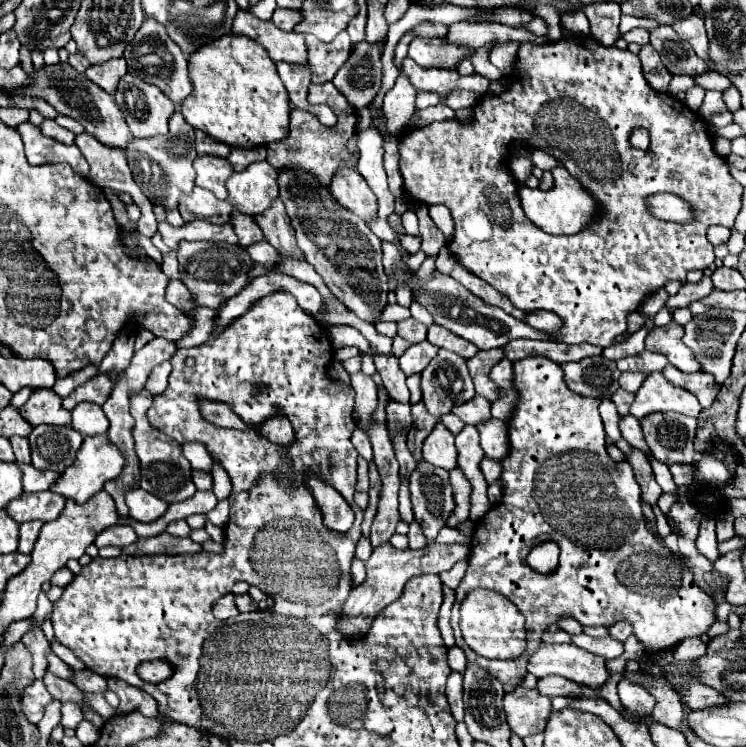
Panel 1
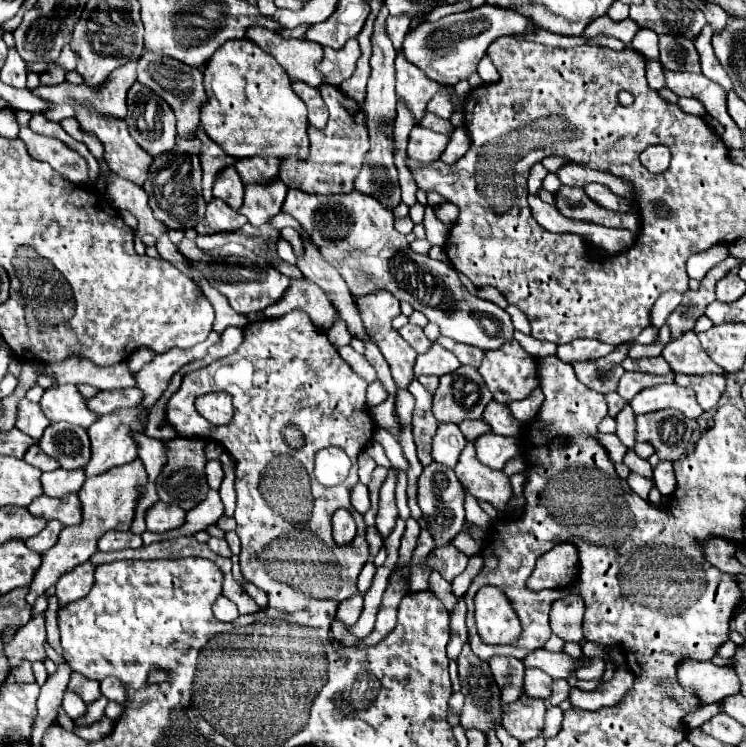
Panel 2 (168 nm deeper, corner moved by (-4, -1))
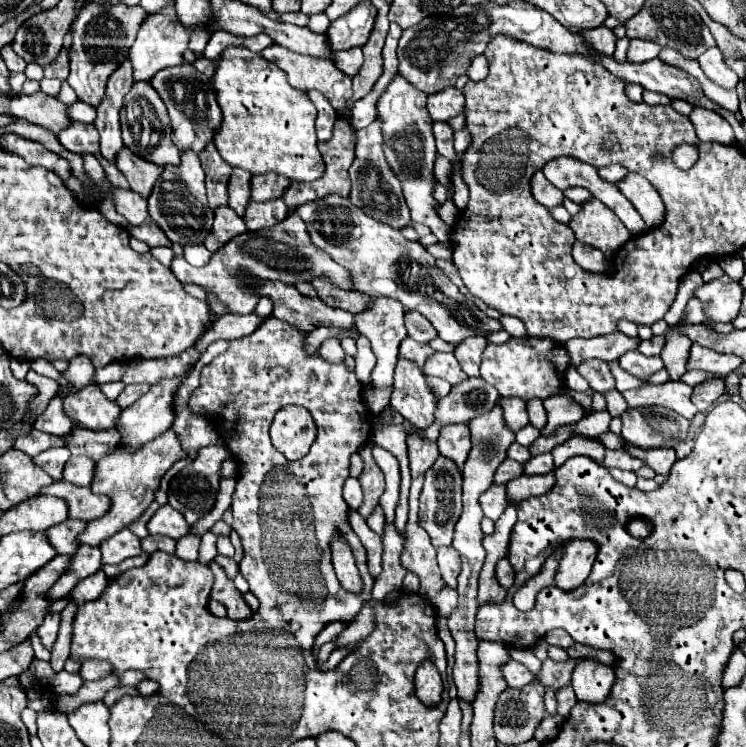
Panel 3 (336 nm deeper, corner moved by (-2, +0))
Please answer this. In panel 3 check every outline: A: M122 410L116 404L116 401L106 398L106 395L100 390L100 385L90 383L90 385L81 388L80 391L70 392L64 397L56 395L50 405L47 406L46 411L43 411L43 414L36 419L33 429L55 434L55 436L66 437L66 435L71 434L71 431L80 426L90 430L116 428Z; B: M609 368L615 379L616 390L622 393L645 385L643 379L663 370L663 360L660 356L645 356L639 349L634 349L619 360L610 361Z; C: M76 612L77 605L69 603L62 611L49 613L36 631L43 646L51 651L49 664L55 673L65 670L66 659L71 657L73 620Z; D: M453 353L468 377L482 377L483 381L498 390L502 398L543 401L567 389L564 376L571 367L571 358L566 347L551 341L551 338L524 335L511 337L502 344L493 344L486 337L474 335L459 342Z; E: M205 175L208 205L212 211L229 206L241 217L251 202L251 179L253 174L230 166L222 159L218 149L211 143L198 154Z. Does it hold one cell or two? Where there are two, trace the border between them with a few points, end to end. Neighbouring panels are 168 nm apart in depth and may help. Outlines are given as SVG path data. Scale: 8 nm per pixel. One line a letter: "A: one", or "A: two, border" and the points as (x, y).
A: two, border (63, 397), (62, 407), (64, 411), (80, 425)
B: two, border (619, 360), (618, 363), (624, 369), (642, 379)
C: two, border (60, 612), (58, 630), (51, 650)
D: two, border (488, 342), (480, 357), (478, 367), (480, 375)
E: two, border (233, 167), (226, 183), (226, 196), (229, 205)

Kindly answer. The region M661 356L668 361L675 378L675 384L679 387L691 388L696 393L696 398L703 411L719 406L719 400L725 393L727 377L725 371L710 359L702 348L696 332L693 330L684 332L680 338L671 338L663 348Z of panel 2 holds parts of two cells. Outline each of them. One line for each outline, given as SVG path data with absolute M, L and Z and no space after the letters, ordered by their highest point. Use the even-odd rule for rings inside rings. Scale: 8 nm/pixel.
M693 330L684 332L680 338L671 338L663 349L661 356L668 361L674 375L725 374L704 351Z
M675 374L675 384L679 387L691 388L703 411L719 406L719 400L725 393L727 377L725 374L686 375Z

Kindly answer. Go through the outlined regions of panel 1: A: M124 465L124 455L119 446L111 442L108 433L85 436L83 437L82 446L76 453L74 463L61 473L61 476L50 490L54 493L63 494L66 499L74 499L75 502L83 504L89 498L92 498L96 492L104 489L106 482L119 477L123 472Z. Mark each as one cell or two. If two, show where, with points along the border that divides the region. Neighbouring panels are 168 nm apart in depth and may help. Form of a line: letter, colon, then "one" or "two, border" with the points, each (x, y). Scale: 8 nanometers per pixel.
A: one

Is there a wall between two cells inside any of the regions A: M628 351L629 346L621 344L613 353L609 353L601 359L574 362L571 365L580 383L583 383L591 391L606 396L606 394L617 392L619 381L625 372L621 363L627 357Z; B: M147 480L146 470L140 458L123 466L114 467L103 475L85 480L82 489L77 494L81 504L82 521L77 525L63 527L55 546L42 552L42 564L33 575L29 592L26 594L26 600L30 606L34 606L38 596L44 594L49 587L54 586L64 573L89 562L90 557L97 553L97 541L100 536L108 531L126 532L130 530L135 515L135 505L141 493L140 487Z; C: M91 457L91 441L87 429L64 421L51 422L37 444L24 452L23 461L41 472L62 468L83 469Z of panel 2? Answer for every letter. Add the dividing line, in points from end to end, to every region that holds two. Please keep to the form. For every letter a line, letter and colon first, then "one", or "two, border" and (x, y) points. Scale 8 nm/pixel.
A: one
B: one
C: two, border (37, 443), (39, 448), (51, 456), (59, 467)

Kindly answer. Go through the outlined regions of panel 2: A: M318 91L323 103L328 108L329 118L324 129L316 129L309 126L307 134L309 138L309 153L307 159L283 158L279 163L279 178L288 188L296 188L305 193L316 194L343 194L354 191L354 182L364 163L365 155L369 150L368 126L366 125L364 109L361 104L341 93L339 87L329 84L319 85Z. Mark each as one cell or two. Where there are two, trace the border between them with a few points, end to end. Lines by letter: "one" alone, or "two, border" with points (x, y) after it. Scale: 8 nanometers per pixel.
A: one

